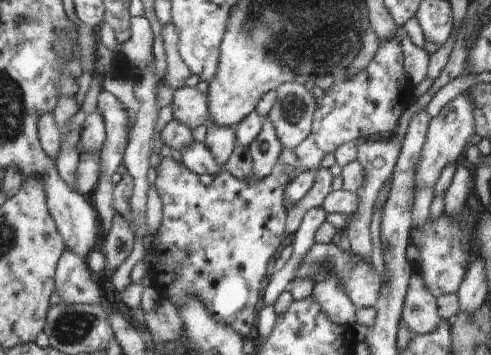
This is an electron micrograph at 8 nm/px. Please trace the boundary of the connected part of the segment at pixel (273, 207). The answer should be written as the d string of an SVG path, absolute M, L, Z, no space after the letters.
M172 157L164 158L161 165L153 171L152 177L152 183L156 186L157 193L159 193L159 198L162 202L163 218L161 225L159 225L159 230L155 235L156 239L152 242L151 249L149 250L151 260L153 261L150 265L147 265L147 283L154 287L159 293L161 299L167 299L167 301L171 301L171 303L177 307L181 307L181 305L183 305L185 301L189 301L189 299L197 299L217 323L229 326L235 331L235 333L237 333L237 335L242 338L247 338L251 332L253 323L255 323L255 318L257 317L257 302L261 299L261 296L259 296L259 291L261 291L261 281L263 281L267 275L267 264L269 263L269 259L274 256L282 243L286 243L289 240L284 235L287 209L284 206L283 201L286 185L290 183L294 176L295 173L293 171L293 166L286 165L280 160L277 165L273 167L270 175L267 175L265 179L261 179L261 181L257 181L255 184L241 182L233 177L231 173L222 171L217 177L214 177L213 183L206 187L201 184L201 181L199 180L200 177L189 171L187 167L182 165L182 163L175 161Z

